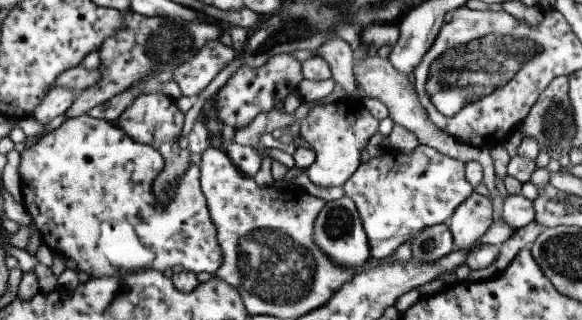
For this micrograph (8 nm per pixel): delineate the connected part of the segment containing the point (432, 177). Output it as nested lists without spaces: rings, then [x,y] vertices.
[[[417,145],[409,154],[399,153],[393,148],[385,149],[379,156],[370,156],[367,163],[361,163],[357,170],[342,184],[344,195],[353,200],[357,209],[369,247],[369,257],[385,258],[408,238],[424,228],[441,224],[467,198],[473,187],[465,180],[464,163],[449,158],[433,148]]]

